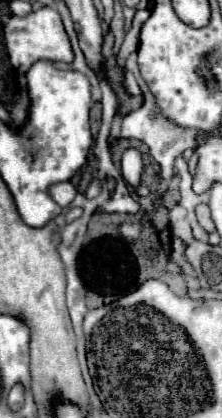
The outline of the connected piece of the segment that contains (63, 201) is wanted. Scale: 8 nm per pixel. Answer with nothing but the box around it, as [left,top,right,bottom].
[49,181,77,207]

